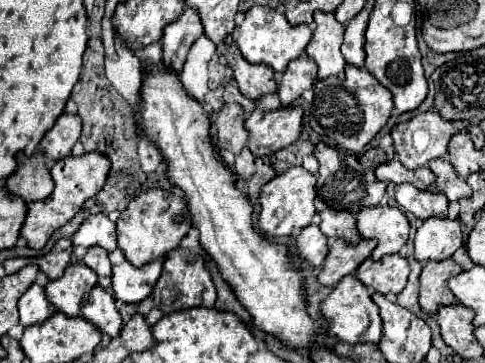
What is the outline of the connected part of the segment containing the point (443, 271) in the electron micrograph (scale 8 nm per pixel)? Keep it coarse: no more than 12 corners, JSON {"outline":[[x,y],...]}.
{"outline":[[453,258],[425,264],[419,304],[433,316],[455,302],[447,280],[463,268]]}

